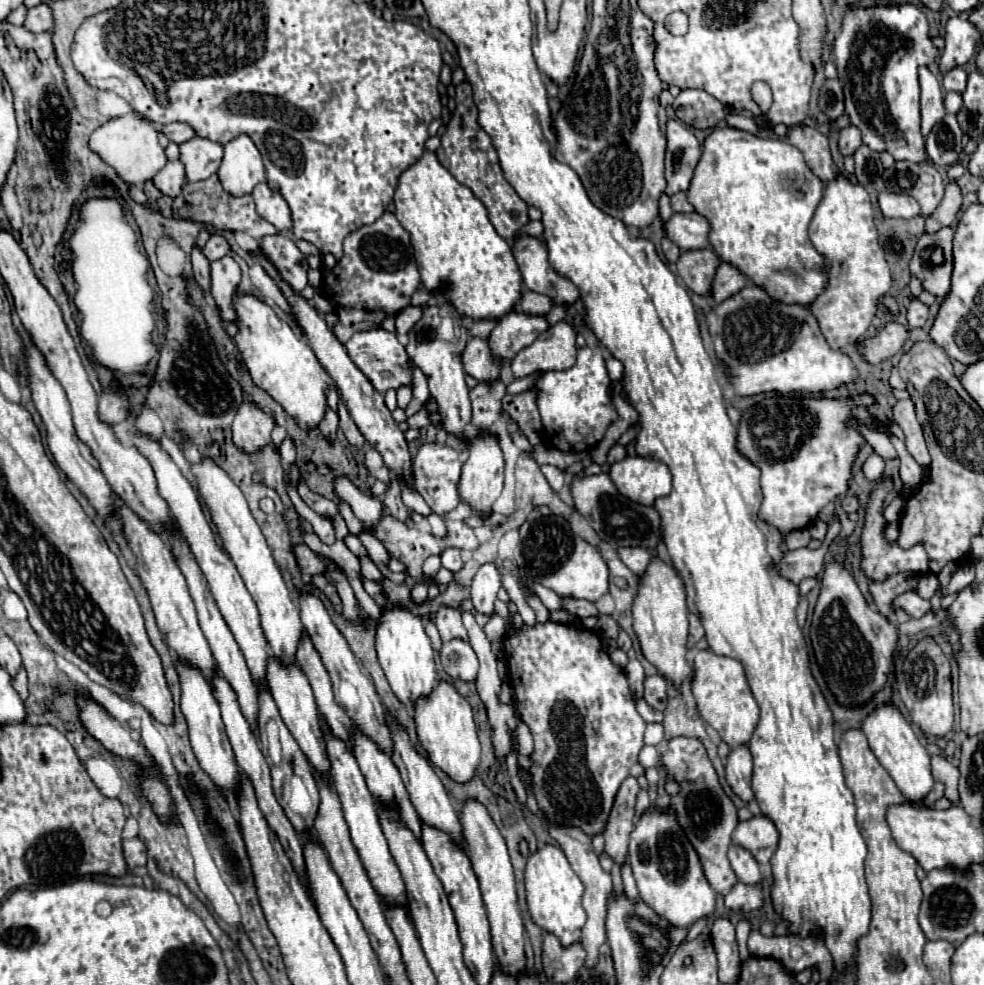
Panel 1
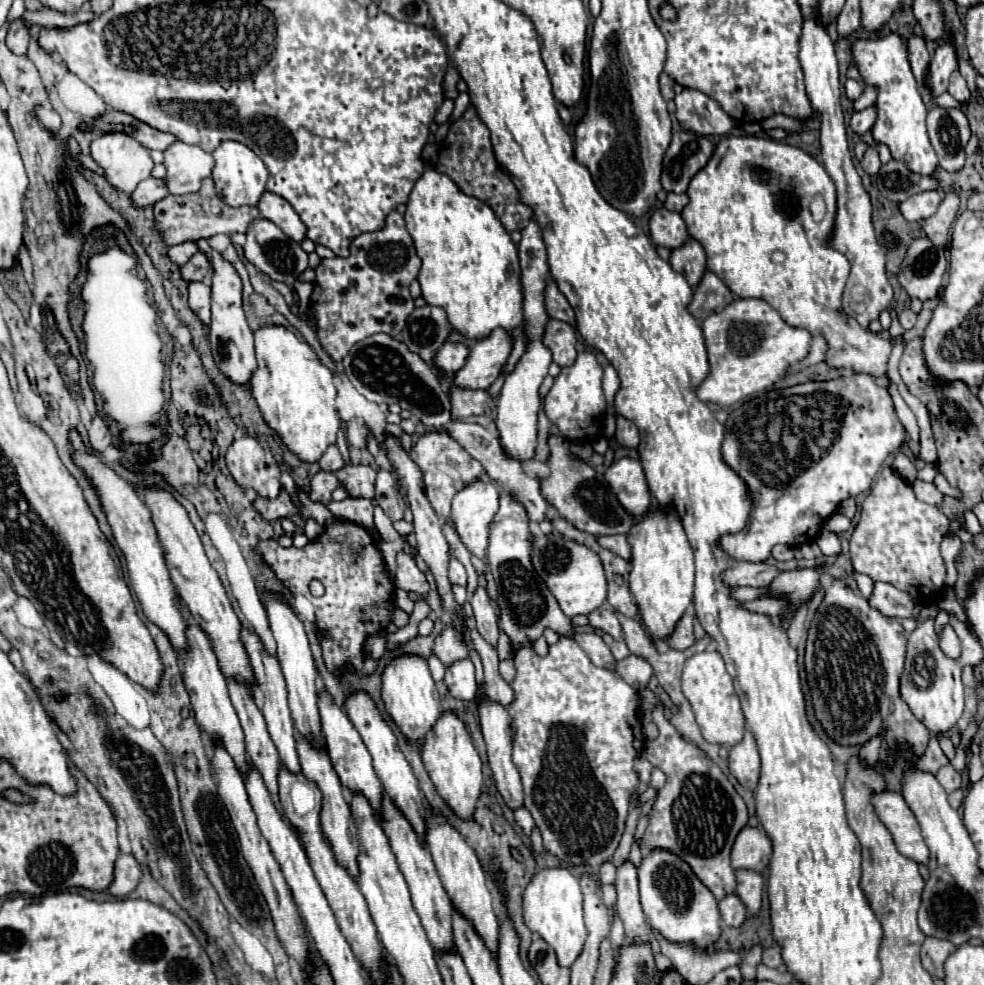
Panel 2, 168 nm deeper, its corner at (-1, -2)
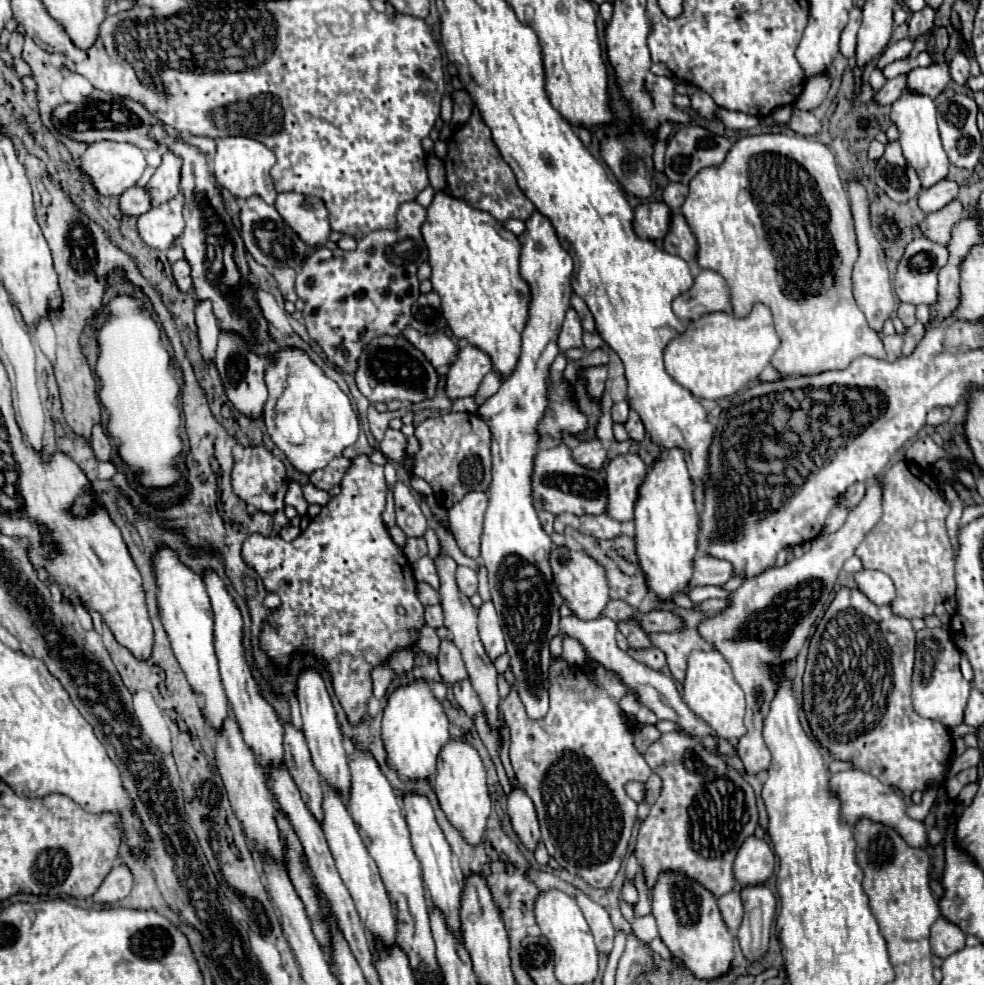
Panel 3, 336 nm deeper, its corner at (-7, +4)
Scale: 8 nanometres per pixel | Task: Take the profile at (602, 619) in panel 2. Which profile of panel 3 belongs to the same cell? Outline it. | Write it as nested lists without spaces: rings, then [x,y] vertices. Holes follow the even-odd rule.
[[[621,620],[621,622],[617,622],[617,628],[619,628],[619,632],[621,632],[621,628],[625,628],[625,636],[627,636],[631,648],[647,648],[647,646],[651,646],[647,634],[643,632],[643,628],[635,620]]]

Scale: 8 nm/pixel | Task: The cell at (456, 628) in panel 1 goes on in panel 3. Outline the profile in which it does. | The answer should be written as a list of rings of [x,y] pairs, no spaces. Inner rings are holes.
[[[449,638],[441,640],[441,648],[439,648],[437,660],[439,660],[439,672],[441,672],[443,682],[451,684],[451,682],[465,680],[465,676],[467,676],[465,662],[461,658],[461,652],[457,650],[457,646]]]

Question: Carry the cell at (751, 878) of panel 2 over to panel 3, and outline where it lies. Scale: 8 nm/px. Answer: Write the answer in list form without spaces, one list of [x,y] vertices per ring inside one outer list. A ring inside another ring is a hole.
[[[751,884],[741,890],[745,918],[737,932],[745,958],[757,960],[769,948],[769,930],[775,916],[775,896],[763,884]]]

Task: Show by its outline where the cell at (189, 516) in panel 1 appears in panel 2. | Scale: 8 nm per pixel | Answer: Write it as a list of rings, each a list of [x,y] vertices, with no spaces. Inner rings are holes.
[[[243,628],[243,642],[247,646],[247,654],[249,654],[249,660],[251,660],[251,666],[255,670],[255,678],[257,678],[257,684],[259,684],[259,690],[263,692],[265,700],[263,700],[263,706],[261,706],[261,712],[265,716],[265,722],[267,722],[267,728],[269,728],[269,734],[271,734],[271,740],[279,752],[279,758],[281,758],[281,764],[291,772],[291,774],[299,774],[301,772],[301,766],[299,766],[299,754],[297,754],[297,740],[295,740],[295,726],[293,726],[293,718],[291,718],[291,712],[289,712],[289,702],[287,702],[287,688],[285,688],[285,680],[283,680],[283,674],[281,674],[281,666],[277,662],[275,656],[271,656],[259,636],[251,630],[245,630]]]

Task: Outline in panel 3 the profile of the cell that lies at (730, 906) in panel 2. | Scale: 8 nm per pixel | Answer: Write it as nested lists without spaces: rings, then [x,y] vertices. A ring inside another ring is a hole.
[[[729,892],[725,896],[719,898],[719,910],[723,914],[723,920],[727,924],[727,928],[731,930],[731,934],[737,932],[737,928],[741,926],[741,920],[743,920],[743,902],[741,902],[741,896],[739,892]]]

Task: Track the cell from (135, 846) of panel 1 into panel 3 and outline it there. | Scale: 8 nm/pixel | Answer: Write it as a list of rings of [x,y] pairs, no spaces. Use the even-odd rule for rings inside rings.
[[[119,862],[113,866],[113,870],[107,874],[99,890],[93,894],[93,900],[99,904],[113,904],[121,898],[125,898],[133,888],[133,874],[127,864]]]

